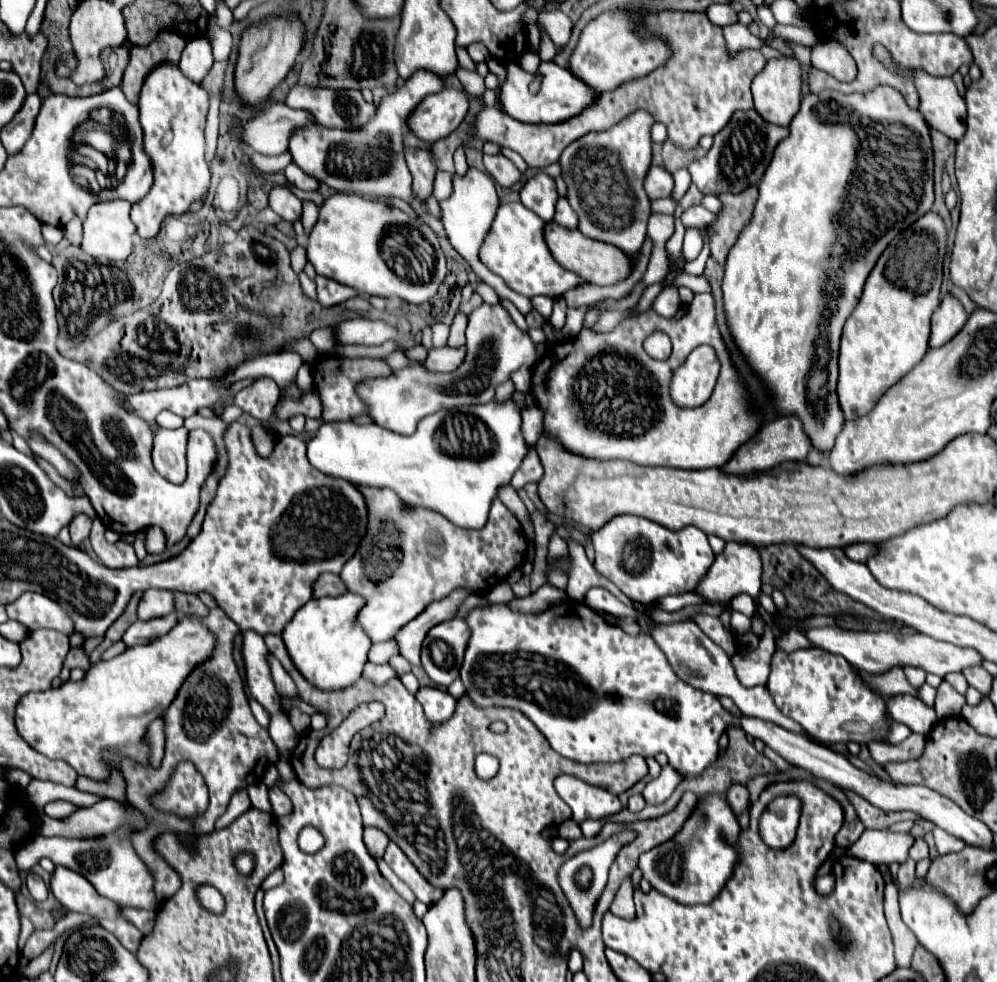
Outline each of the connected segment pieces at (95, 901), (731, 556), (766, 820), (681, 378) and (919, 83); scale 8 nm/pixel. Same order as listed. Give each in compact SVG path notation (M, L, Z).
M55 866L55 872L53 872L53 876L51 876L51 892L53 892L53 896L61 902L61 906L63 906L67 912L89 914L91 918L95 918L95 922L97 922L99 926L107 928L129 952L133 952L133 954L137 952L137 948L139 948L139 944L141 944L141 940L143 940L141 932L139 932L129 920L123 918L121 906L119 906L117 902L113 902L113 900L101 896L101 894L93 888L93 884L91 884L87 878L83 878L81 874L77 874L77 872L73 872L73 870L65 868L65 866Z
M727 542L723 554L719 554L715 558L711 572L707 572L707 578L703 578L703 582L699 582L697 594L705 596L709 600L709 604L725 602L741 592L747 592L751 598L757 598L757 594L761 590L761 572L763 572L763 564L761 564L759 550L755 546L745 544L745 542Z
M795 794L775 798L759 818L759 836L769 848L787 848L797 834L801 800Z
M711 346L697 348L689 362L675 370L669 394L675 406L679 408L695 408L709 400L713 386L719 376L719 358Z
M915 74L915 86L921 96L919 110L929 126L959 142L967 126L967 106L965 98L955 88L955 82L951 78Z

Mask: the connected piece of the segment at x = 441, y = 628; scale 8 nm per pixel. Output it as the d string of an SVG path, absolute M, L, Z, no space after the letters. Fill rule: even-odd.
M459 618L445 620L429 630L421 648L421 664L435 684L449 686L459 678L469 636L467 622Z

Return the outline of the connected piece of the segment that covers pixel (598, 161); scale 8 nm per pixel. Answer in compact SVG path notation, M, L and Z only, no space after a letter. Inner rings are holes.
M637 110L605 132L589 132L575 140L561 154L561 174L569 188L569 204L579 214L579 230L591 240L605 240L607 244L635 244L641 248L647 236L649 220L649 198L643 190L643 180L651 166L651 126L655 120L647 110Z

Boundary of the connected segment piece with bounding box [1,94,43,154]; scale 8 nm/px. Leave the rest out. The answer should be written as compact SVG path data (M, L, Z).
M29 94L21 106L21 110L15 114L15 118L1 128L1 140L7 150L7 154L17 154L27 138L31 136L35 118L41 108L41 96L39 94Z

